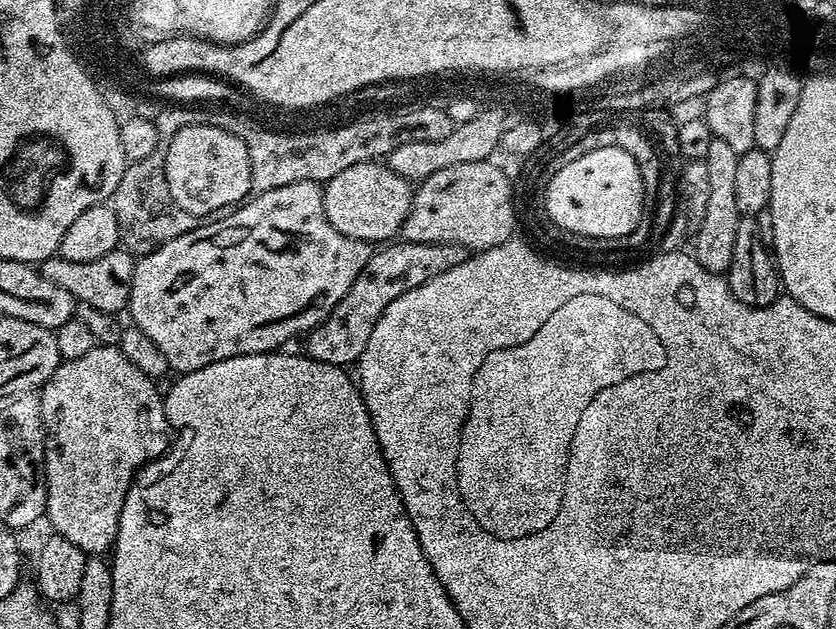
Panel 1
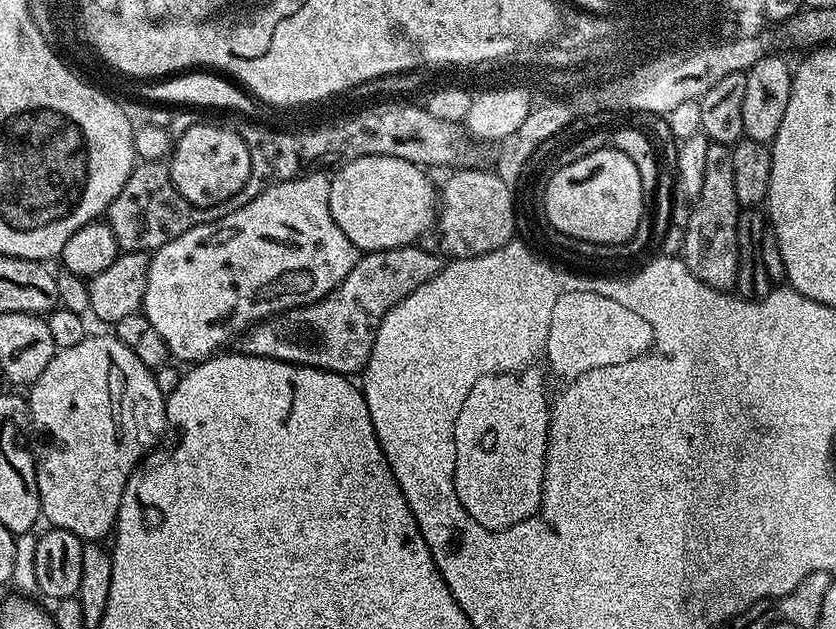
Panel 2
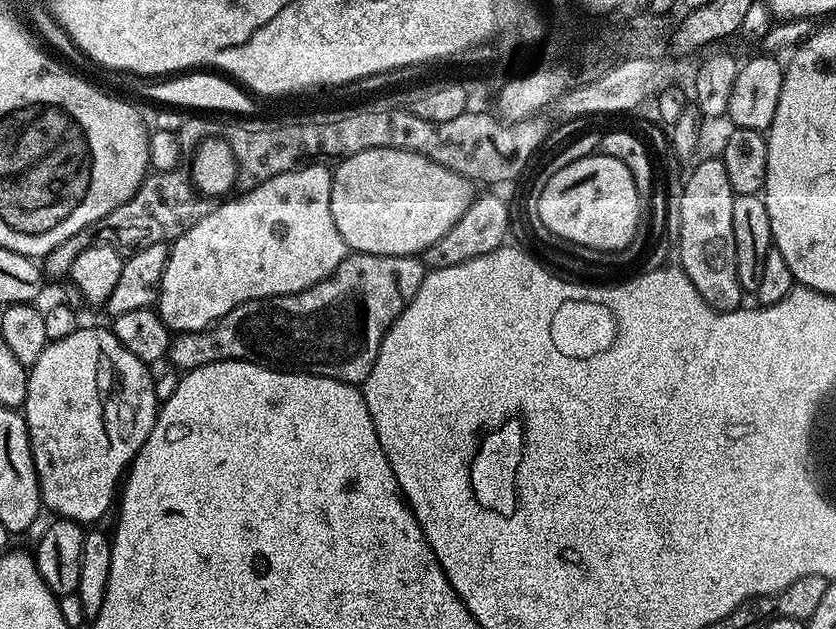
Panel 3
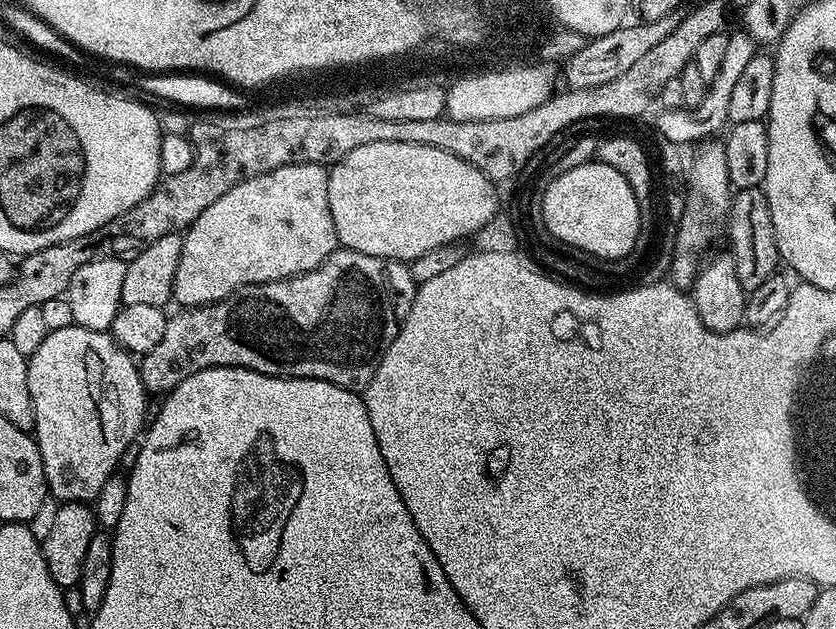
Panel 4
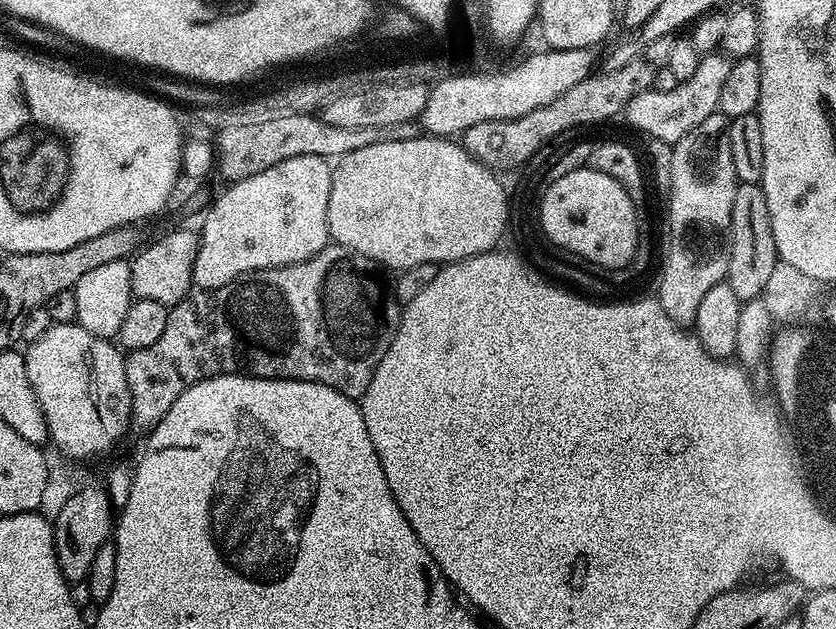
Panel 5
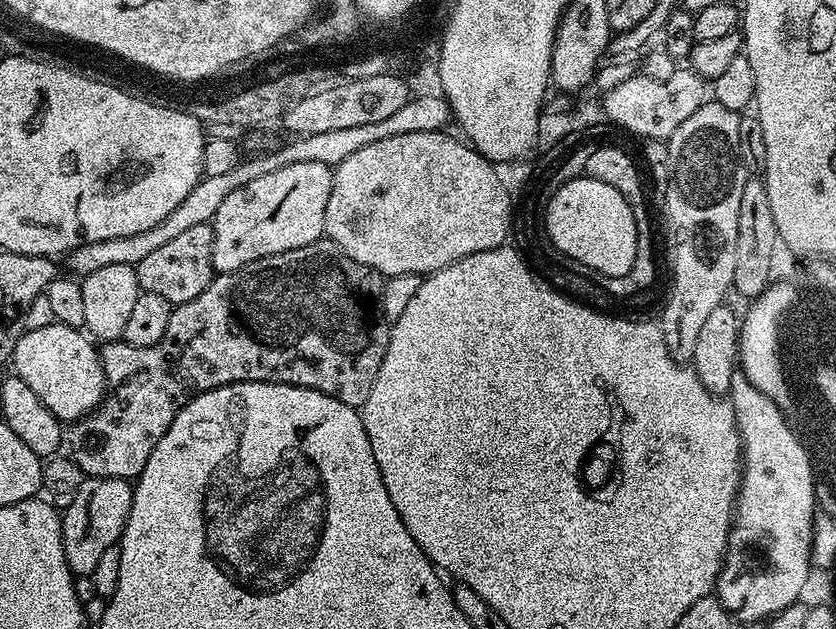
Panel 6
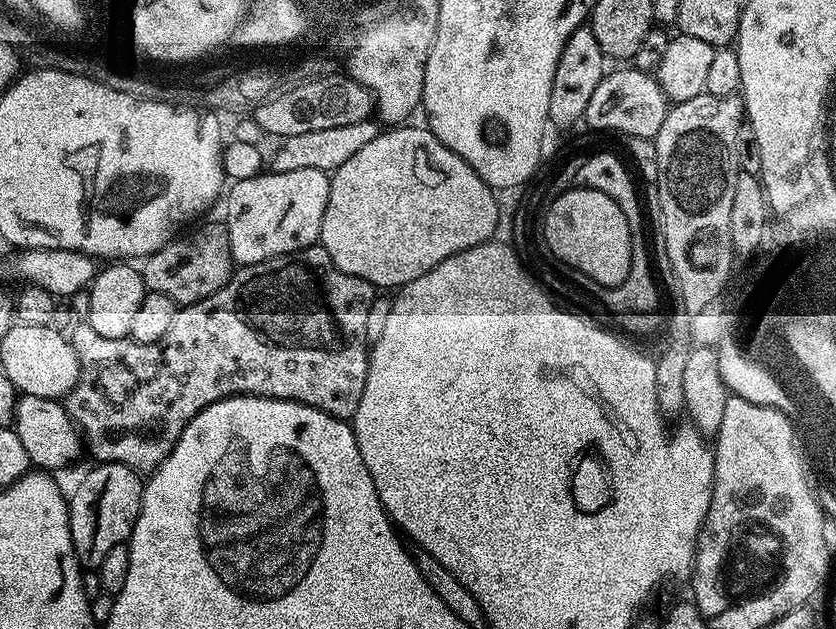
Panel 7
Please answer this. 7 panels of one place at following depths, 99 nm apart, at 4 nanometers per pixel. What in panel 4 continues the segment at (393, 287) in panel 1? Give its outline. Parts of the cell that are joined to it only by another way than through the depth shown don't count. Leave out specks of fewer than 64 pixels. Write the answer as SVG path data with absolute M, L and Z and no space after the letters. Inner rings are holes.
M340 246L335 252L330 253L322 264L319 264L314 270L303 272L301 276L291 276L285 280L275 280L274 282L262 282L261 284L251 284L245 288L240 288L234 294L230 294L226 299L219 300L213 304L203 304L201 308L186 308L183 310L173 311L168 318L166 334L154 350L147 352L145 356L139 357L138 367L140 377L144 383L145 393L160 392L167 394L173 392L186 378L198 374L202 370L211 368L245 368L258 374L267 376L287 376L294 380L321 380L342 386L351 392L363 393L368 384L374 378L390 342L394 342L398 319L396 312L392 309L392 300L388 297L388 268L389 265L382 258L355 252L349 248Z

